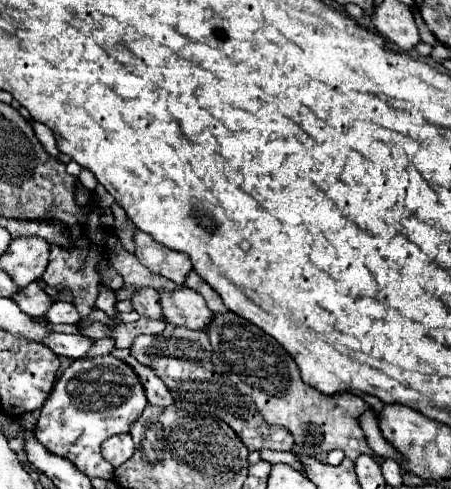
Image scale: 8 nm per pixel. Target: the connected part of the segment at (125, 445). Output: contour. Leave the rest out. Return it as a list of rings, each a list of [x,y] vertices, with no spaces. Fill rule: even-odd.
[[[116,434],[102,442],[100,452],[102,452],[104,460],[108,460],[114,468],[118,468],[134,454],[134,442],[132,442],[130,434]]]

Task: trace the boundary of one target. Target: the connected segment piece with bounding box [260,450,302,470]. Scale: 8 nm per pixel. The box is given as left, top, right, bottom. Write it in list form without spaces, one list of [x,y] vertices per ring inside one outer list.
[[[262,450],[262,452],[260,452],[260,458],[266,460],[266,462],[270,462],[270,464],[290,464],[290,466],[302,470],[300,460],[298,460],[292,452],[272,452],[272,450]]]

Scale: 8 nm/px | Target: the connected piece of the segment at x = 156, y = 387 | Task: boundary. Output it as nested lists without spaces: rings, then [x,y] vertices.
[[[130,356],[124,362],[130,364],[130,368],[140,378],[144,394],[146,394],[146,400],[150,404],[156,404],[156,406],[170,406],[170,404],[174,404],[170,392],[166,390],[164,382],[154,374],[154,370],[148,370],[148,366],[142,366],[140,362],[134,362],[134,358],[130,358]]]

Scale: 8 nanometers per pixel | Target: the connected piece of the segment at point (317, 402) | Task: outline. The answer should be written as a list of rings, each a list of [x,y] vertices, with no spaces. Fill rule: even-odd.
[[[234,312],[214,314],[214,320],[210,322],[206,334],[212,344],[216,370],[230,376],[238,390],[242,390],[242,394],[248,394],[256,402],[258,412],[266,418],[266,422],[290,430],[298,452],[320,458],[338,448],[352,462],[360,454],[368,454],[378,464],[382,464],[382,458],[376,456],[374,450],[366,444],[364,432],[358,424],[362,412],[368,410],[368,404],[360,396],[342,394],[338,398],[330,398],[310,388],[302,382],[292,356],[272,336],[262,332],[258,326],[252,326],[248,320],[236,316]]]

